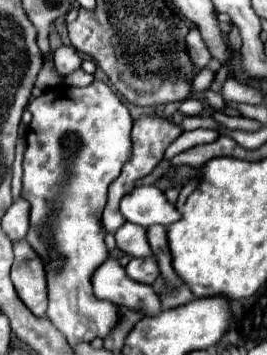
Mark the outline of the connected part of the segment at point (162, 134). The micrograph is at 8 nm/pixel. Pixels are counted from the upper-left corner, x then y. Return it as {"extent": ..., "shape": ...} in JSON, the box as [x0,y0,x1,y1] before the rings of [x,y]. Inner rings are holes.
{"extent":[103,115,183,233],"shape":[[[143,115],[141,119],[135,121],[133,133],[131,133],[131,143],[133,143],[131,159],[123,165],[121,175],[109,185],[109,201],[107,201],[107,207],[105,207],[105,211],[103,211],[103,227],[105,227],[109,233],[115,233],[115,231],[125,223],[125,219],[123,219],[123,215],[121,215],[121,211],[119,211],[119,201],[121,201],[121,197],[127,195],[127,193],[131,193],[133,187],[135,187],[135,181],[141,179],[141,177],[145,177],[145,175],[149,175],[149,173],[161,163],[161,159],[163,159],[163,155],[165,155],[165,149],[167,149],[167,147],[171,145],[171,141],[173,141],[175,137],[179,137],[181,133],[183,133],[181,127],[175,127],[173,123],[169,123],[167,119],[161,119],[161,117],[157,117],[157,115],[153,115],[153,117]]]}

